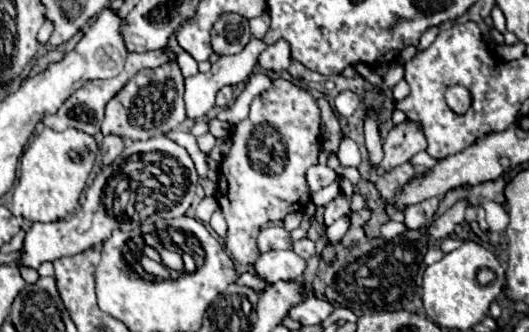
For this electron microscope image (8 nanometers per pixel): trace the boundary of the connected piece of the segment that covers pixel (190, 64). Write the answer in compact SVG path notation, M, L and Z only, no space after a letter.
M178 50L178 66L180 66L180 70L182 70L182 74L188 78L188 76L194 76L194 74L198 74L198 64L196 64L196 60L188 54L188 52L184 52L184 50Z

